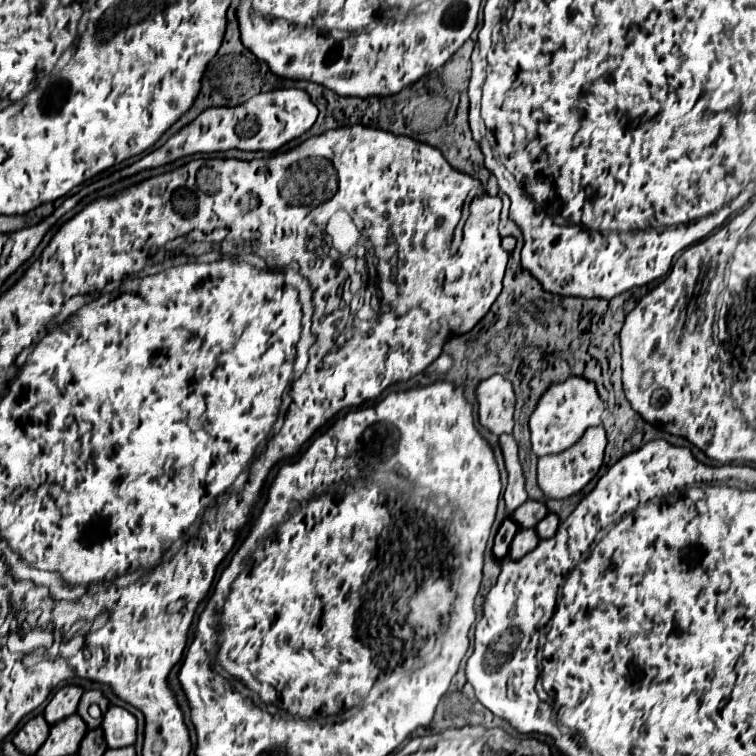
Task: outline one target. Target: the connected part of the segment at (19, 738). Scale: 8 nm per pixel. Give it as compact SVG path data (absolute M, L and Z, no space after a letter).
M34 716L30 718L12 738L12 742L28 754L36 754L38 748L46 742L46 738L50 736L50 724L44 720L44 716Z

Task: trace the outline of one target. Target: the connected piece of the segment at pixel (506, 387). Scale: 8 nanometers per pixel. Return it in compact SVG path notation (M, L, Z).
M492 376L476 388L480 424L492 434L510 434L514 420L514 390L502 376Z

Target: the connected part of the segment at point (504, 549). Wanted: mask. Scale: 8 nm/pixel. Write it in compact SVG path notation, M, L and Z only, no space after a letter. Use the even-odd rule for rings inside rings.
M506 518L506 520L502 522L502 526L500 526L496 538L494 538L494 548L492 548L492 552L494 552L494 558L496 558L496 560L504 560L504 558L508 556L508 548L510 548L510 542L512 542L512 538L514 538L516 532L518 532L518 524L514 524L514 520Z

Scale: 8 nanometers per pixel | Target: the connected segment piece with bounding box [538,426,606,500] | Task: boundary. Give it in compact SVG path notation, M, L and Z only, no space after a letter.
M598 426L586 432L586 436L578 440L574 448L568 448L566 452L560 452L558 456L540 458L538 460L538 486L544 492L544 496L560 500L560 498L568 498L580 492L598 474L602 466L602 458L604 458L604 448L606 448L606 432L602 426Z

